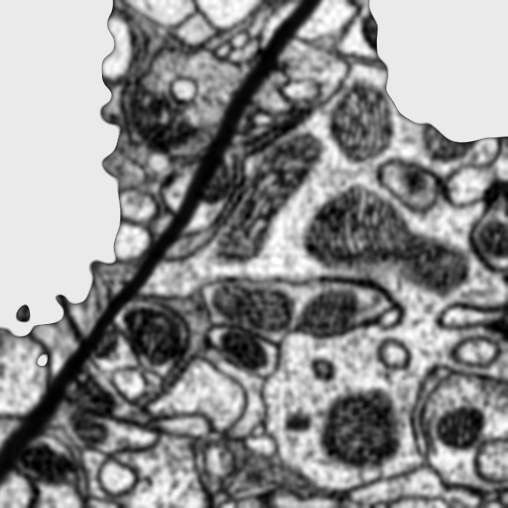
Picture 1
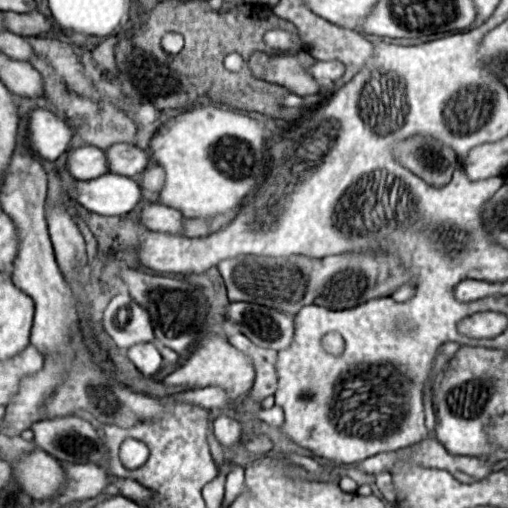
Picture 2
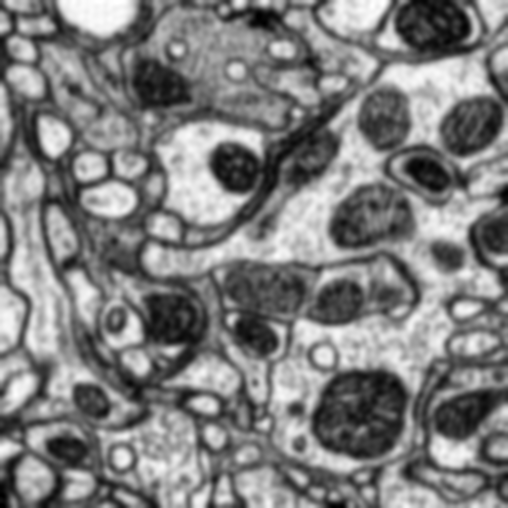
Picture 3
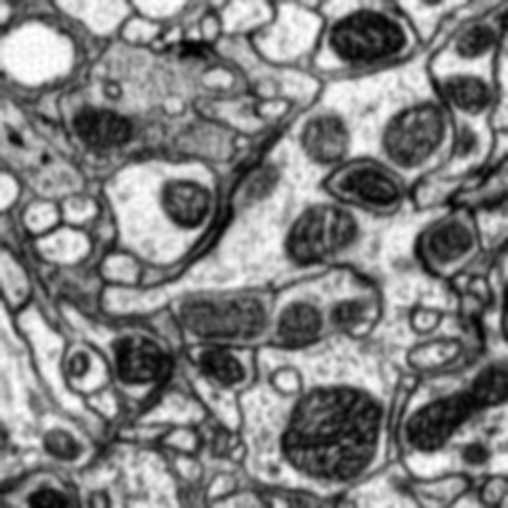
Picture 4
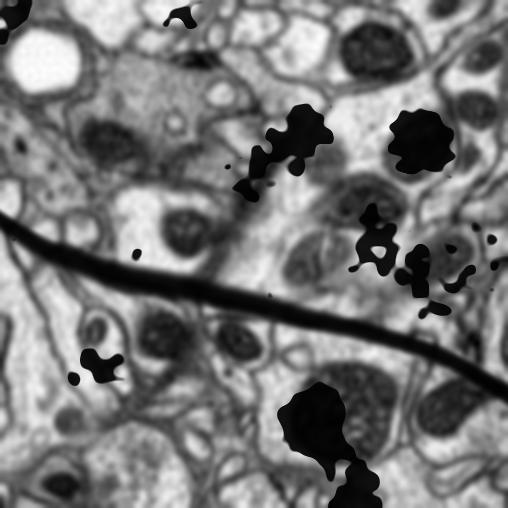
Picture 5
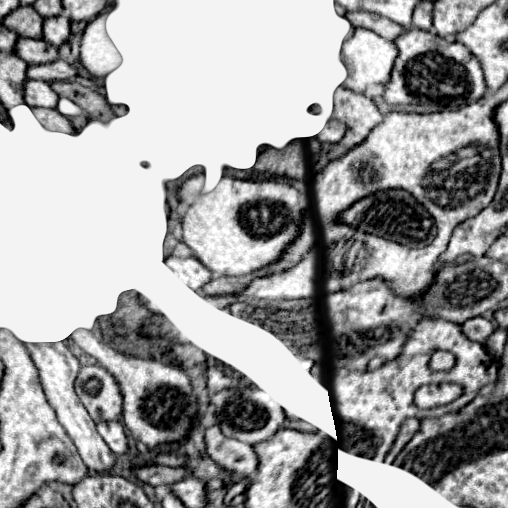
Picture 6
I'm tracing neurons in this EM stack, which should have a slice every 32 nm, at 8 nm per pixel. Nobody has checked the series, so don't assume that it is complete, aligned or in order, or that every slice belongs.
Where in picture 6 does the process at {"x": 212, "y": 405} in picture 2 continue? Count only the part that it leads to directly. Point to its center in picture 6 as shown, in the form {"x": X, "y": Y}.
{"x": 191, "y": 492}

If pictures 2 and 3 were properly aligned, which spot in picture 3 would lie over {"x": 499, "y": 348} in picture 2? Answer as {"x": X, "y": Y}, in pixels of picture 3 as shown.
{"x": 490, "y": 367}

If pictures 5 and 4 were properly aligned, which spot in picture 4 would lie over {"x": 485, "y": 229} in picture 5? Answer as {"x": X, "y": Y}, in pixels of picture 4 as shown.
{"x": 481, "y": 218}

